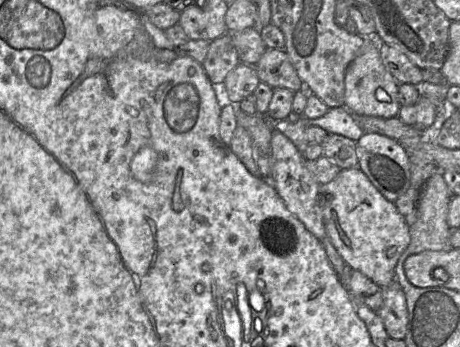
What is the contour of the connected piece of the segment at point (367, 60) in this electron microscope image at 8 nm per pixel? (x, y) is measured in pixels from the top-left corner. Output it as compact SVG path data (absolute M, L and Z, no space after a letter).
M378 33L366 38L363 54L354 59L345 73L345 101L344 106L355 116L375 116L382 118L397 117L401 105L398 101L399 83L384 66L380 49L384 43Z

